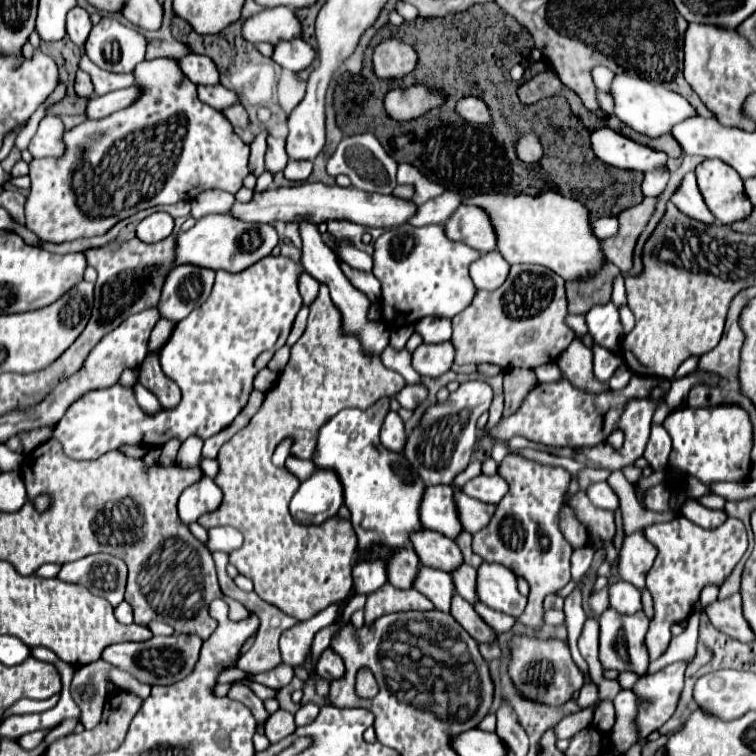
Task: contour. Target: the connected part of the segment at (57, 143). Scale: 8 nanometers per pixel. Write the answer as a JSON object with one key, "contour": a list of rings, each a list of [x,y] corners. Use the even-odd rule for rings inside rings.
{"contour":[[[45,115],[37,127],[37,133],[29,143],[29,153],[33,155],[33,159],[63,155],[63,143],[61,143],[63,131],[65,129],[59,117]]]}

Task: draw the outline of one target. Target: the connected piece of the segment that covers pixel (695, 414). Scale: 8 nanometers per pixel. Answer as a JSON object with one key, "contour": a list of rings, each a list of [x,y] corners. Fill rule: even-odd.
{"contour":[[[711,405],[711,407],[699,407],[699,409],[693,409],[693,407],[677,409],[677,411],[671,411],[665,417],[663,427],[667,429],[667,433],[673,439],[673,451],[671,451],[669,463],[667,463],[669,481],[665,481],[667,483],[667,489],[671,493],[683,491],[687,477],[695,477],[695,479],[699,479],[705,485],[719,483],[719,481],[745,481],[749,477],[751,467],[753,467],[751,465],[753,425],[751,425],[749,413],[743,407],[739,407],[739,405]],[[677,469],[681,471],[683,477],[677,477],[677,473],[675,473]]]}

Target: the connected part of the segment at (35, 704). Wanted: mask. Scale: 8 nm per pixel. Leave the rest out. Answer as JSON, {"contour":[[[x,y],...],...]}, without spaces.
{"contour":[[[57,695],[45,699],[45,701],[29,701],[29,699],[21,699],[19,703],[15,703],[13,709],[7,711],[7,715],[11,713],[39,713],[39,711],[47,711],[51,707],[57,705]]]}

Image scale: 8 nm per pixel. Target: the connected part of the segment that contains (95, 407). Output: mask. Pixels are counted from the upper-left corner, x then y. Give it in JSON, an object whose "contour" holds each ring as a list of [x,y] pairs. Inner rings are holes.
{"contour":[[[281,255],[263,257],[263,261],[257,261],[255,265],[243,269],[243,273],[227,273],[225,269],[219,269],[209,299],[199,309],[195,309],[189,317],[185,317],[175,325],[169,341],[163,345],[161,351],[163,373],[181,387],[183,393],[181,403],[173,409],[157,413],[155,417],[149,417],[139,409],[133,397],[133,389],[115,383],[113,387],[89,391],[83,397],[79,397],[67,409],[63,419],[57,423],[53,431],[53,439],[57,439],[63,445],[65,453],[73,459],[97,459],[103,453],[113,451],[123,443],[161,447],[173,437],[179,437],[181,441],[185,441],[189,435],[199,435],[201,439],[207,439],[215,435],[219,429],[227,427],[247,403],[247,397],[253,389],[253,377],[259,371],[257,359],[261,357],[267,365],[267,361],[273,357],[277,347],[283,347],[287,341],[293,319],[303,305],[301,295],[297,291],[297,277],[301,271],[305,271],[301,263],[293,263],[291,259]]]}

